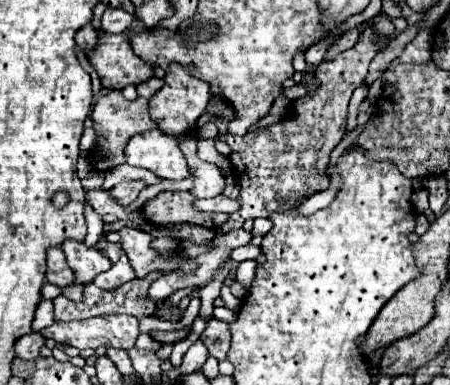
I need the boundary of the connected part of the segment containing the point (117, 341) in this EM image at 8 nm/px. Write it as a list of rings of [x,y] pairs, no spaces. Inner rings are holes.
[[[106,314],[82,322],[54,322],[42,330],[42,336],[78,350],[96,350],[100,346],[128,350],[134,346],[138,334],[138,318],[128,314]]]

